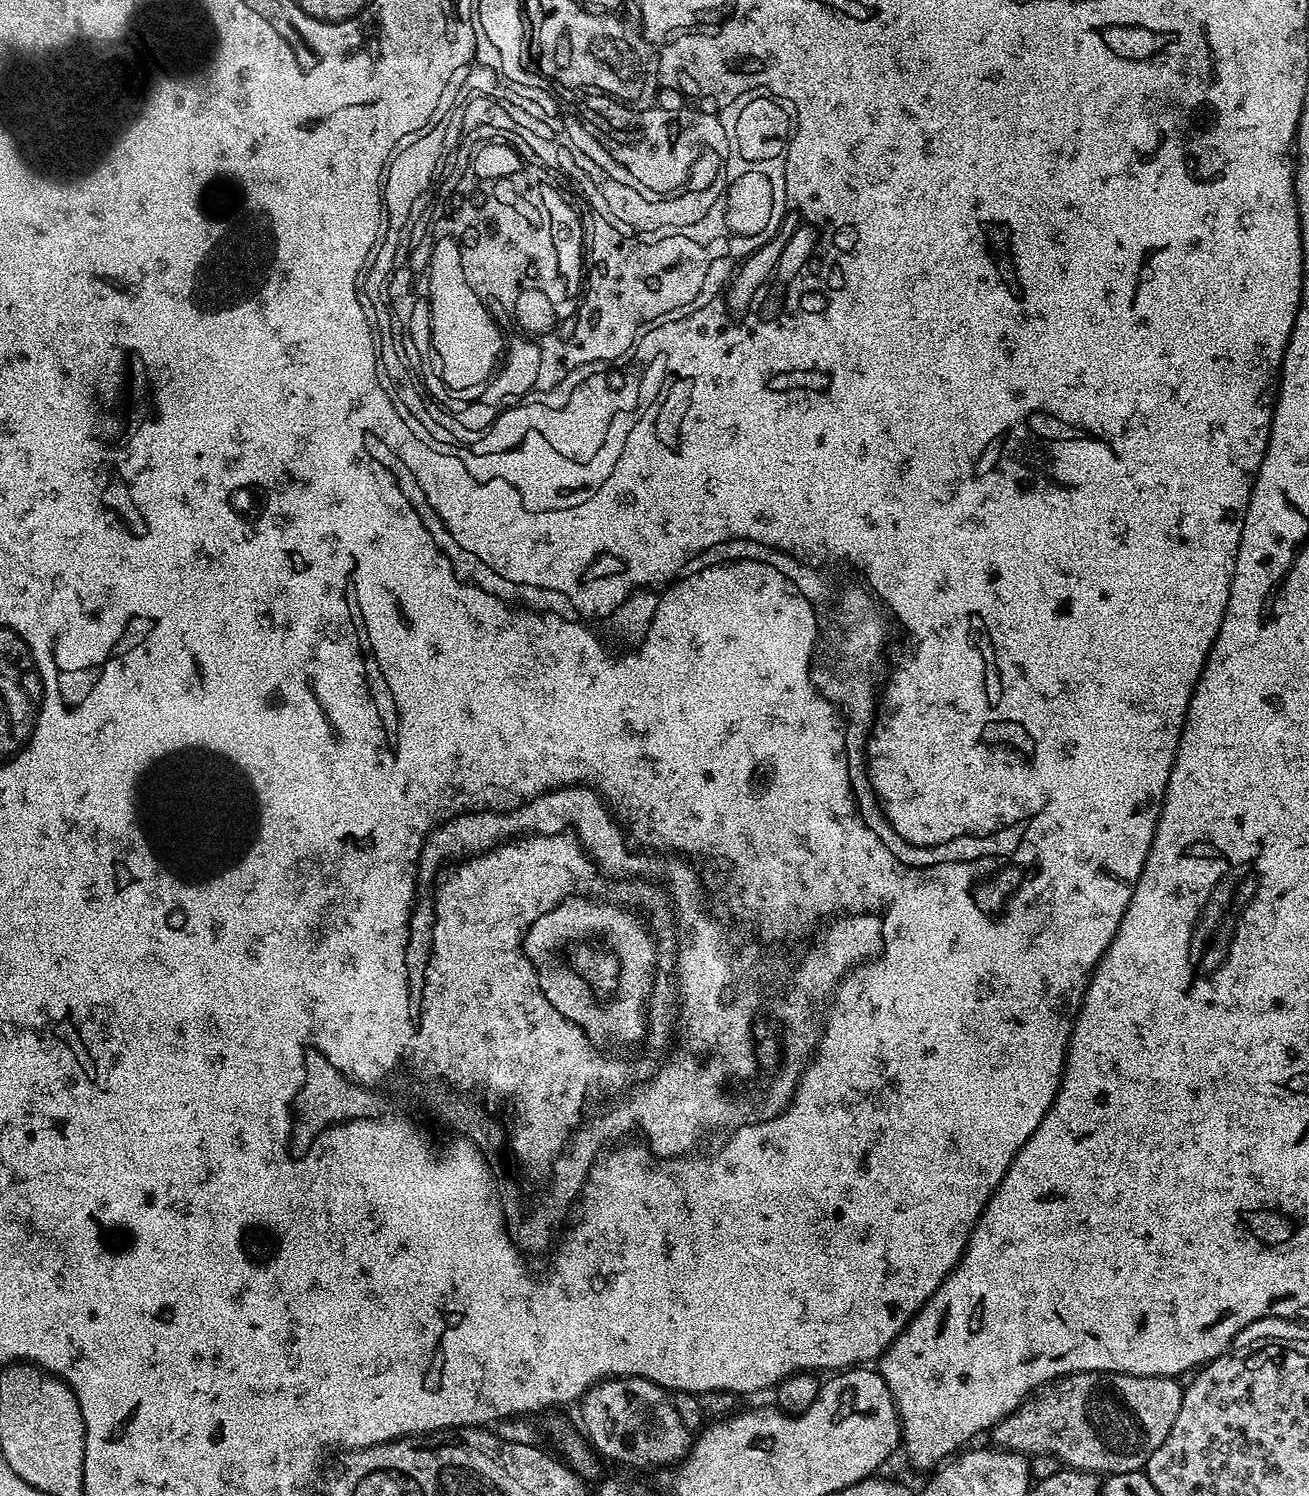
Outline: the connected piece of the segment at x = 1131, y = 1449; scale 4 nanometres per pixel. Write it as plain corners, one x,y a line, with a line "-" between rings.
1075,1372
1073,1376
1062,1376
1059,1380
1053,1380
1051,1384
1043,1385
1039,1390
1032,1393
1027,1400
1021,1402
1006,1418
1002,1418
996,1423
996,1427
991,1429
990,1436
993,1436
995,1447
1007,1448
1010,1452
1027,1454
1029,1457
1035,1456
1057,1456
1061,1465
1077,1468
1083,1472
1095,1472
1097,1474
1122,1474
1123,1472
1138,1472
1147,1465
1150,1454
1166,1442
1166,1434
1170,1434
1170,1426
1174,1426
1174,1418
1178,1418
1180,1403
1184,1397
1184,1388
1179,1379
1171,1376
1127,1376
1121,1372

